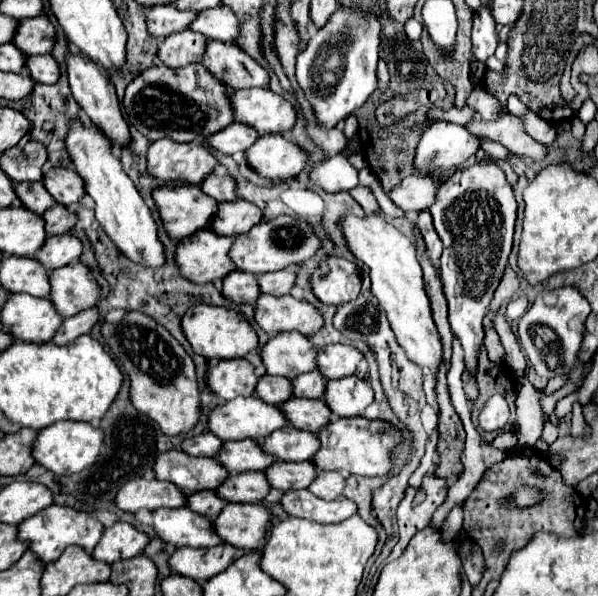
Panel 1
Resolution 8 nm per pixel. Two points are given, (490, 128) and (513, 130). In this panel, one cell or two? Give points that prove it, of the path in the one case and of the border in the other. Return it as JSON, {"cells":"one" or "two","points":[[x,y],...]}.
{"cells":"one","points":[[502,127]]}

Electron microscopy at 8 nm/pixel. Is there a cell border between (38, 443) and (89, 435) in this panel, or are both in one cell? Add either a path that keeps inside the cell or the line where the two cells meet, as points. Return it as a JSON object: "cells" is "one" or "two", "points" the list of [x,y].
{"cells":"one","points":[[62,442]]}

